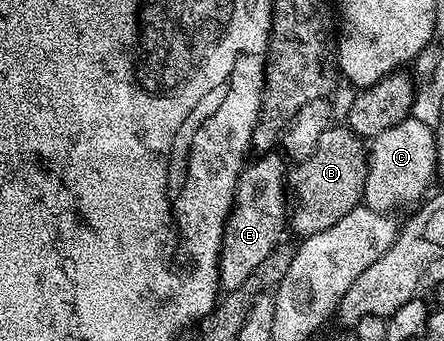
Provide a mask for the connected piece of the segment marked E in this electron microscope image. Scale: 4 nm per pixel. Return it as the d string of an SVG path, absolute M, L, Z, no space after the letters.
M277 152L254 159L241 171L233 193L233 206L225 220L225 235L219 256L219 280L221 290L225 292L238 288L247 280L247 276L270 255L277 242L282 241L283 232L287 230L286 159Z

